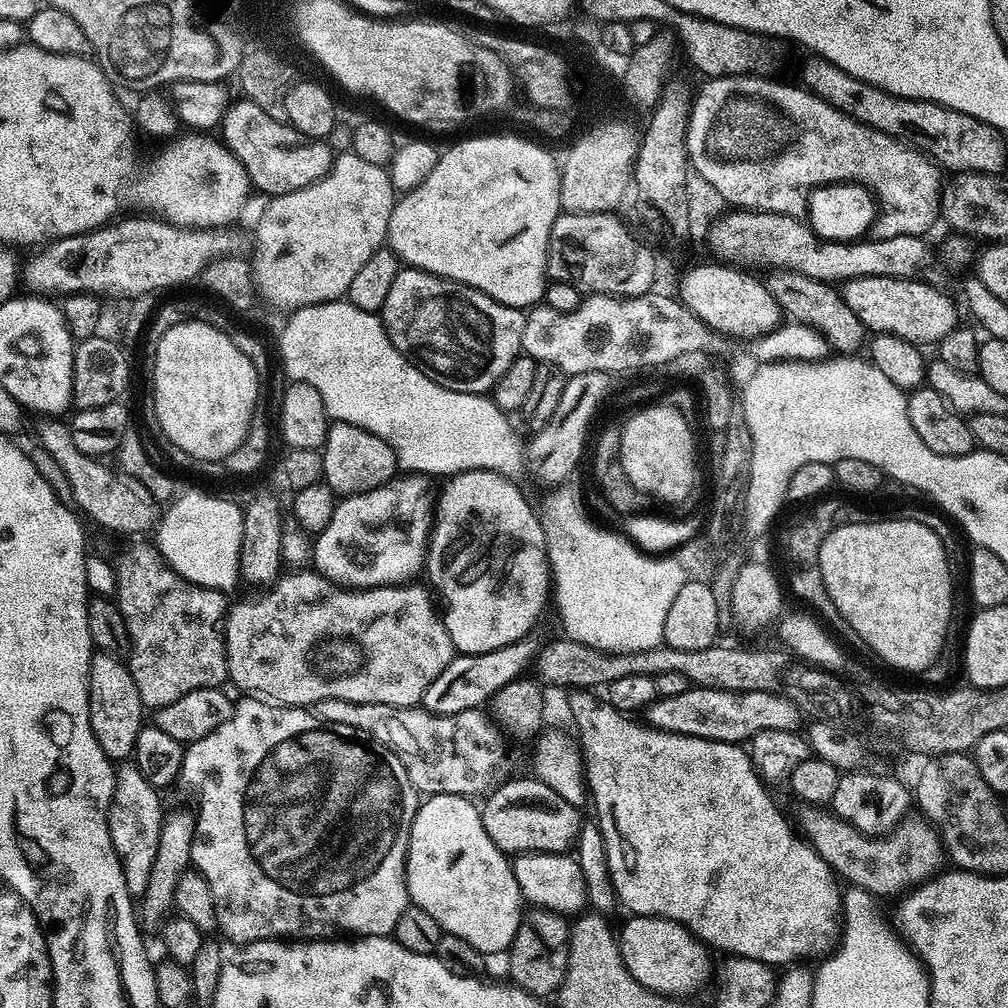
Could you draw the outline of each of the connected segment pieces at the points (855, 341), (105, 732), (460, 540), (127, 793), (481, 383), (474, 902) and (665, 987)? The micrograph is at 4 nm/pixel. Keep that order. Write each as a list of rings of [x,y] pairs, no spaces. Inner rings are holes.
[[[788,269],[773,271],[769,276],[771,277],[767,277],[766,283],[781,311],[795,323],[816,329],[833,351],[838,350],[840,352],[837,353],[850,356],[865,345],[867,329],[854,310],[847,306],[841,291],[835,285]]]
[[[93,655],[88,666],[88,705],[90,726],[94,730],[94,738],[98,738],[98,746],[102,746],[109,761],[127,761],[136,751],[136,739],[145,723],[146,709],[138,698],[138,686],[134,686],[134,678],[119,655]]]
[[[470,470],[469,472],[457,472],[447,481],[448,484],[438,492],[438,499],[434,509],[434,527],[428,542],[428,555],[426,557],[427,583],[434,589],[435,595],[444,599],[442,604],[442,619],[446,630],[450,634],[450,642],[457,653],[469,656],[470,654],[482,654],[493,652],[510,641],[523,640],[529,635],[528,632],[536,624],[536,619],[544,612],[544,603],[550,600],[550,569],[548,567],[548,549],[544,547],[544,525],[541,517],[528,505],[526,497],[520,493],[520,488],[509,477],[502,476],[498,472],[486,472],[484,470]]]
[[[124,762],[116,768],[114,792],[108,807],[108,833],[126,878],[123,887],[133,898],[143,897],[150,882],[150,866],[157,854],[158,834],[166,815],[165,809],[160,809],[160,796],[157,788],[142,778],[135,763]]]
[[[401,267],[399,274],[394,278],[394,283],[390,285],[390,291],[386,293],[386,302],[379,310],[379,318],[384,323],[386,334],[390,338],[390,342],[394,342],[394,346],[402,346],[404,344],[404,324],[408,318],[408,312],[412,310],[412,304],[416,304],[418,298],[422,296],[430,296],[430,294],[458,294],[460,302],[464,300],[466,304],[472,302],[470,298],[474,298],[474,312],[470,310],[470,322],[492,322],[492,320],[500,320],[500,332],[502,332],[502,346],[506,350],[494,350],[494,358],[502,358],[502,360],[494,360],[490,362],[490,366],[480,372],[470,372],[470,376],[460,376],[462,380],[454,380],[458,386],[459,392],[479,392],[481,394],[491,393],[497,382],[502,378],[502,374],[506,374],[506,370],[511,366],[517,356],[522,352],[522,330],[524,329],[525,313],[519,308],[511,308],[502,302],[498,302],[494,298],[490,298],[486,294],[482,294],[476,288],[471,288],[465,284],[460,284],[456,280],[447,280],[445,276],[436,276],[432,272],[423,272],[420,268]]]
[[[438,794],[427,797],[417,807],[414,822],[410,826],[408,857],[404,867],[408,898],[411,903],[426,910],[426,914],[430,914],[430,918],[434,918],[434,922],[438,922],[447,935],[470,942],[470,946],[479,952],[504,954],[512,947],[526,901],[520,894],[509,857],[498,846],[494,846],[494,842],[490,842],[490,834],[486,834],[484,829],[481,809],[477,805],[475,808],[472,803],[467,796]]]
[[[632,914],[618,928],[622,962],[642,986],[663,996],[692,998],[714,976],[709,945],[676,920],[663,920],[655,914]]]

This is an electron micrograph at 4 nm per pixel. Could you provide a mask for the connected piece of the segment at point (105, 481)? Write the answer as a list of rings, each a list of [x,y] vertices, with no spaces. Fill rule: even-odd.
[[[56,418],[44,422],[40,428],[40,444],[48,451],[49,458],[64,471],[68,488],[72,491],[71,503],[80,504],[79,511],[85,517],[88,515],[94,523],[101,524],[112,532],[151,533],[158,520],[158,508],[151,494],[120,472],[108,469],[99,459],[90,458],[78,451],[72,441],[69,425],[59,424],[60,422]]]

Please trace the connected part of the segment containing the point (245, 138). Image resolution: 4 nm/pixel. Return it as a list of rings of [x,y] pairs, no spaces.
[[[240,98],[237,104],[236,101],[229,103],[228,112],[222,121],[223,128],[223,143],[238,158],[238,162],[246,170],[251,187],[253,189],[261,188],[266,194],[265,197],[271,198],[282,194],[290,194],[294,190],[302,190],[306,186],[318,182],[328,175],[328,171],[332,169],[334,149],[327,142],[312,140],[310,137],[302,135],[291,124],[277,118],[273,113],[262,110],[261,106],[256,105],[250,99]]]

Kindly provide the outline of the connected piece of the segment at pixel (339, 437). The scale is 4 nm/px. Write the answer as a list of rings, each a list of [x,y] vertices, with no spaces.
[[[329,423],[328,436],[322,447],[324,458],[324,479],[337,497],[357,496],[374,490],[397,475],[396,455],[382,438],[370,434],[353,424]]]

